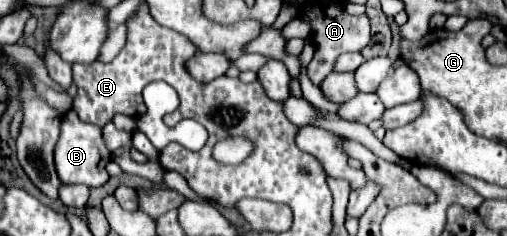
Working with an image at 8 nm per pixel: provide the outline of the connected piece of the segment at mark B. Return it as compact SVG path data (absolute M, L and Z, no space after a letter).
M69 110L61 118L61 134L59 142L55 144L55 168L63 184L85 184L85 186L101 186L107 182L109 174L105 164L109 160L109 150L103 142L101 128L81 122L75 110Z

